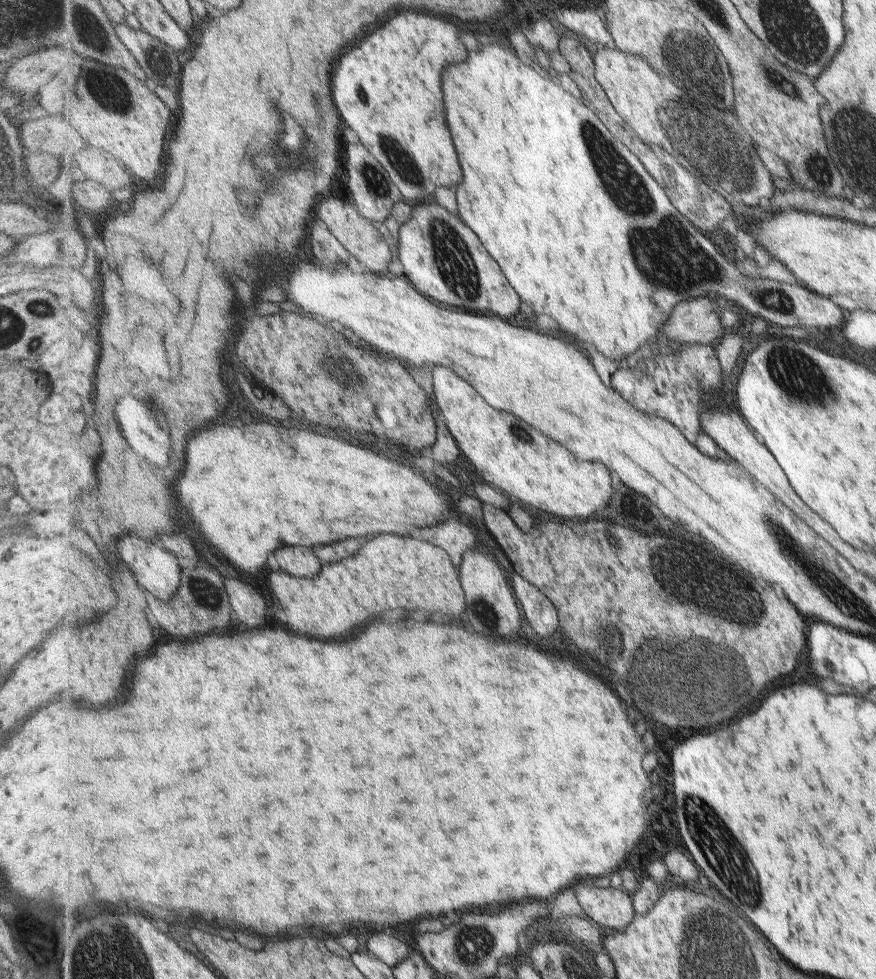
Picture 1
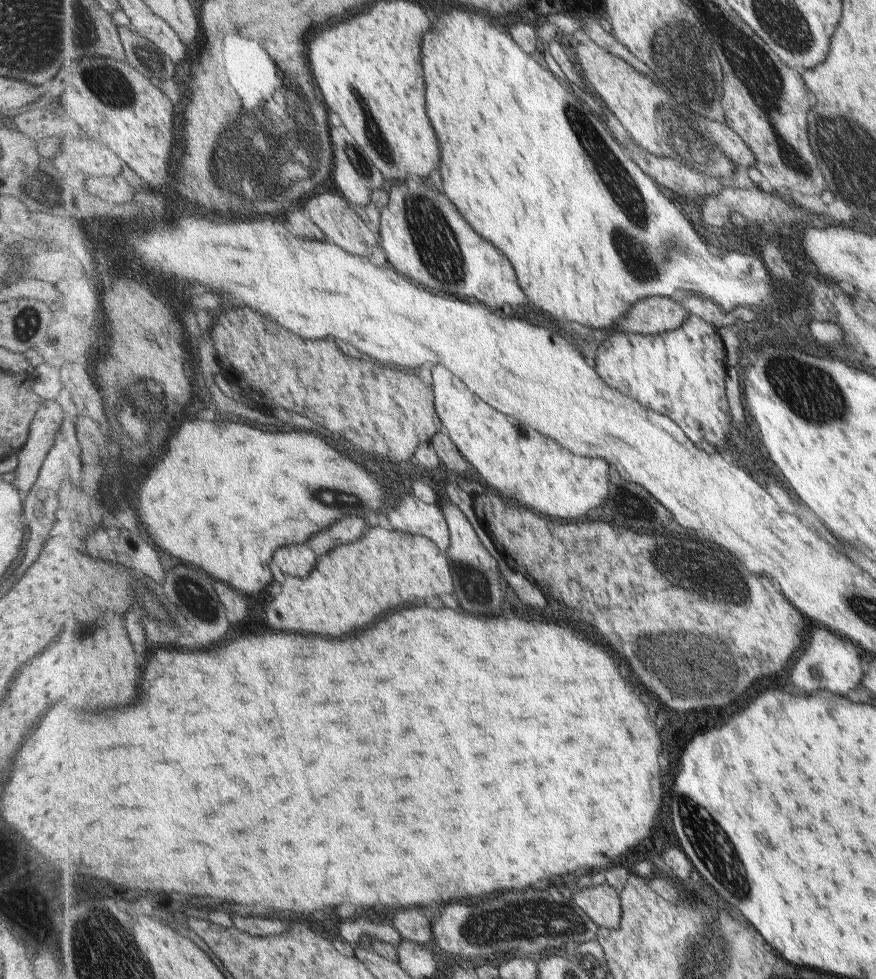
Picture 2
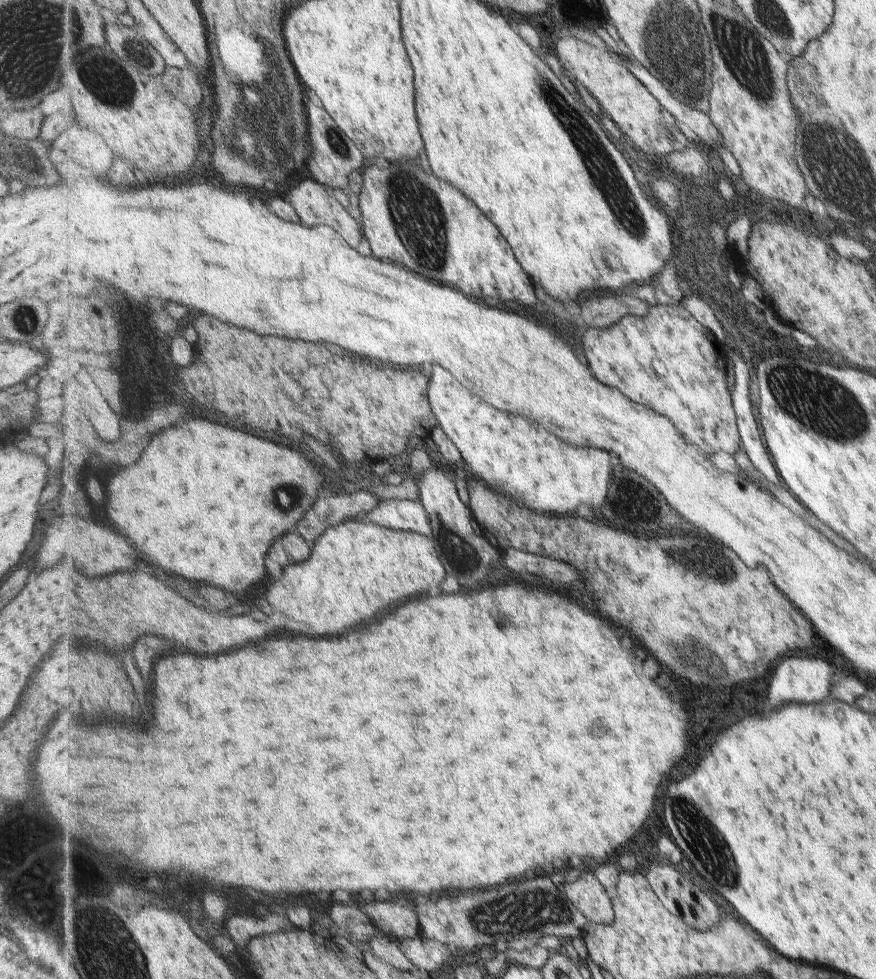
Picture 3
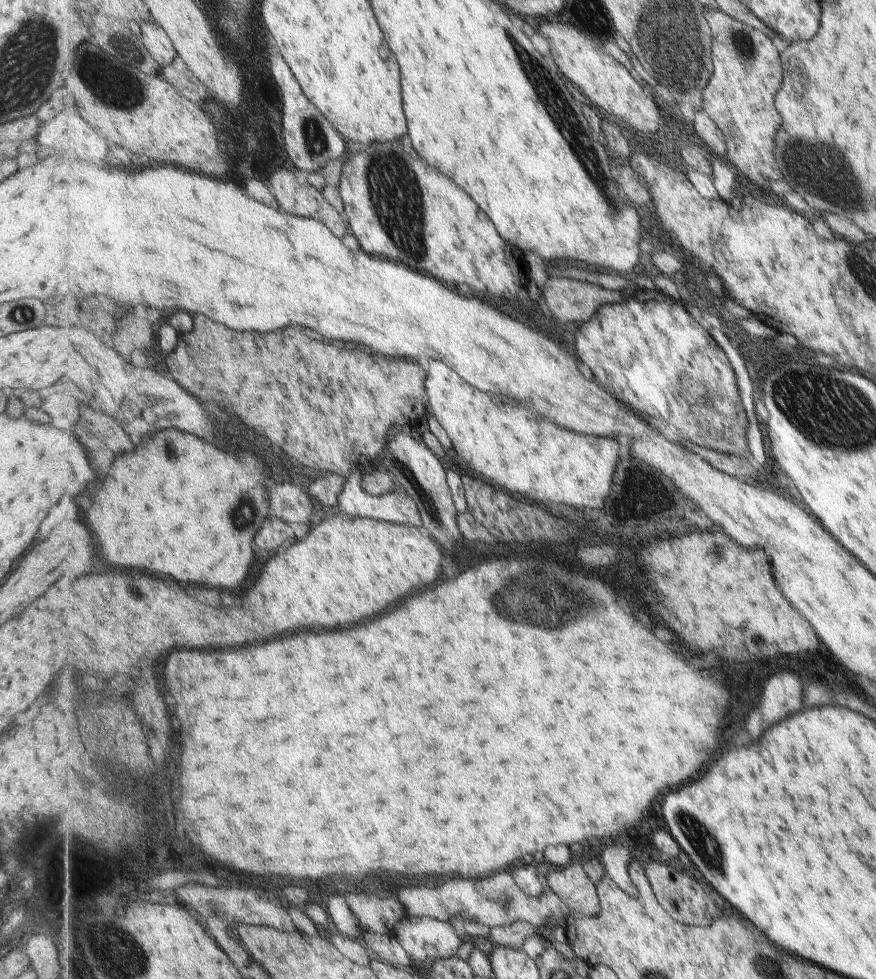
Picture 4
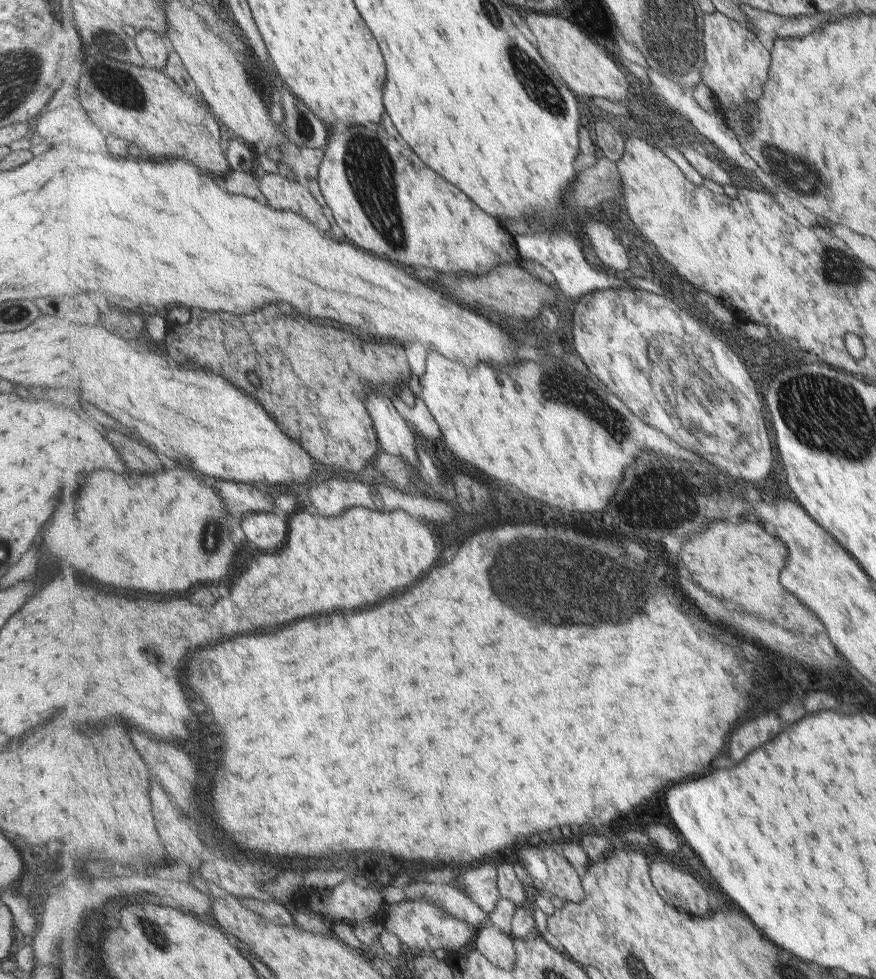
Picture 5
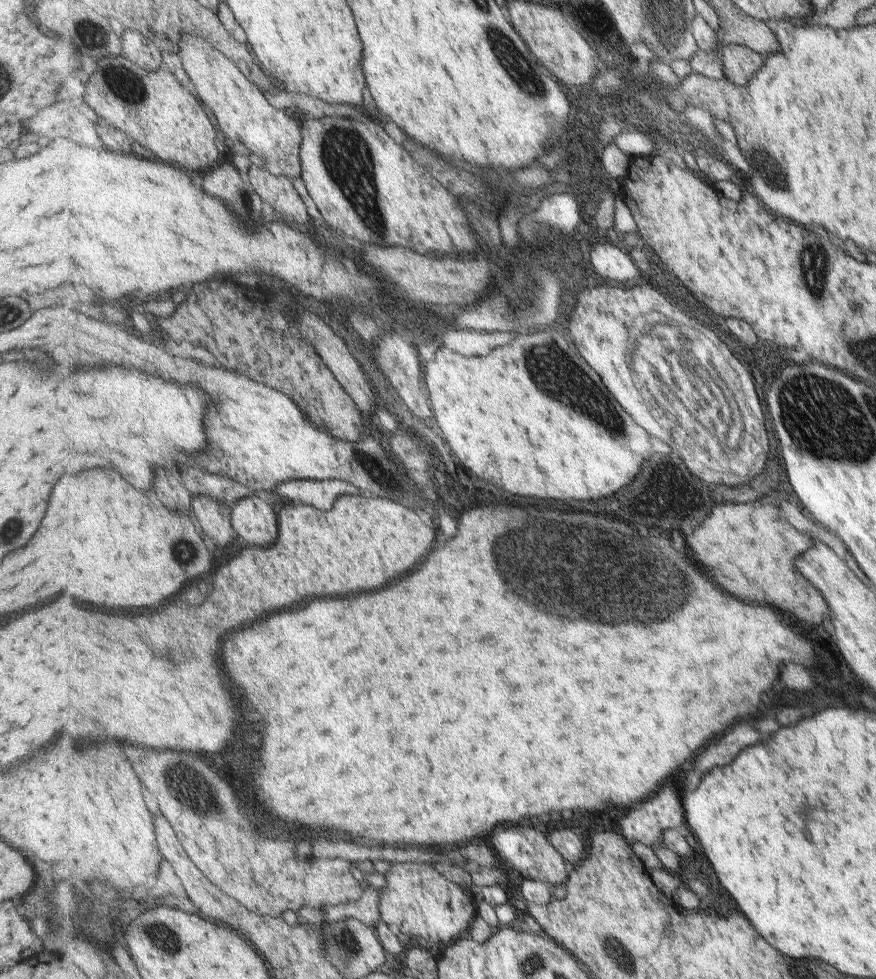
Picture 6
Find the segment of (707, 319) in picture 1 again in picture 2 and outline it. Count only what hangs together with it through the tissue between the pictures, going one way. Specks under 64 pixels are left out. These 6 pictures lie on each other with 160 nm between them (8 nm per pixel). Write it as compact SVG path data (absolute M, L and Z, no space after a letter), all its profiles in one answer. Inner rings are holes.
M651 297L637 303L618 326L627 333L658 335L677 331L691 316L692 312L675 298Z

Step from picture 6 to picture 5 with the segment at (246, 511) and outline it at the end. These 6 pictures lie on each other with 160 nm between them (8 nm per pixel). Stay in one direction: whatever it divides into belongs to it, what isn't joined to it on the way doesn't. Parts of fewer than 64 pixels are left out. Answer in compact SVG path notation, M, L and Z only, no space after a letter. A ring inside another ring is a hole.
M249 513L241 522L241 528L260 552L277 551L289 539L290 524L287 515Z

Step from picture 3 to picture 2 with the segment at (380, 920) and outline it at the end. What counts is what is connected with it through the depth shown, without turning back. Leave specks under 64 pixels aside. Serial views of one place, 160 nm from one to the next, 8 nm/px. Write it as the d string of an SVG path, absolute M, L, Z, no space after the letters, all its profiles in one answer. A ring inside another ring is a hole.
M413 908L411 912L405 912L405 910L397 912L392 924L402 934L405 941L411 941L418 945L433 941L433 924L417 908Z

